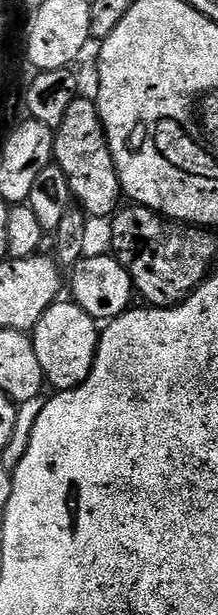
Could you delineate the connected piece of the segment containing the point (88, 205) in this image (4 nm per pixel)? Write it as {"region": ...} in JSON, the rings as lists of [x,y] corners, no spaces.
{"region":[[[78,95],[67,107],[63,123],[53,135],[53,160],[67,175],[67,183],[73,192],[73,201],[90,217],[112,218],[123,201],[121,180],[107,143],[105,128],[97,110],[96,100]]]}

